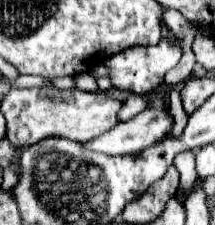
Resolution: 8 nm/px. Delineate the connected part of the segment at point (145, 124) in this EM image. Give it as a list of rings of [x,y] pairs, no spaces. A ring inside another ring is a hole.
[[[145,109],[131,121],[119,123],[111,131],[103,133],[103,137],[89,141],[87,147],[107,155],[137,153],[165,139],[171,129],[173,117],[167,113],[167,109]]]

